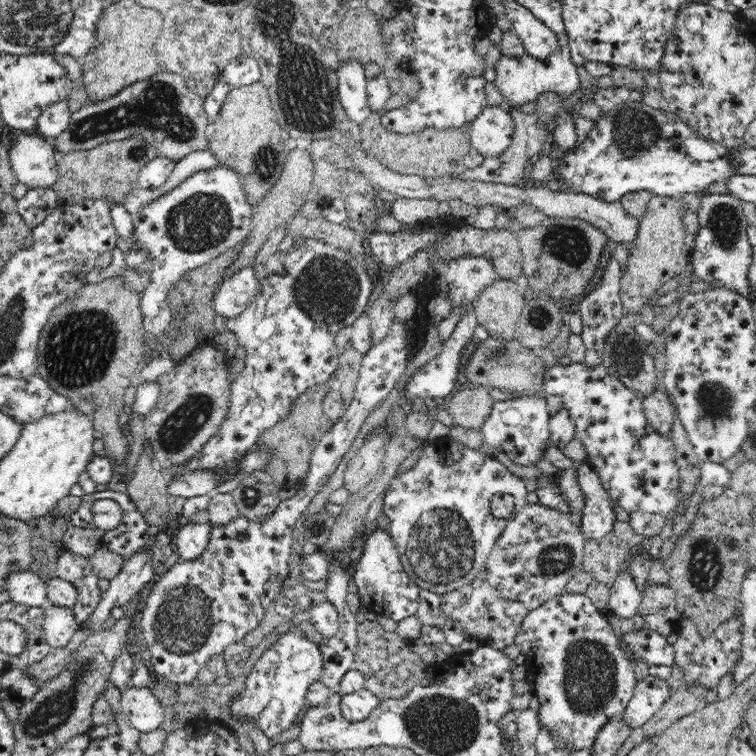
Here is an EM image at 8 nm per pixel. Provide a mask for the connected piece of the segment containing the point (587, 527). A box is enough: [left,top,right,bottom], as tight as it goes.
[577,464,616,540]

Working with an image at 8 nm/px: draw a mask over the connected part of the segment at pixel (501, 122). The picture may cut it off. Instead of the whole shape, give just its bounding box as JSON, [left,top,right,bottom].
[471,107,516,158]

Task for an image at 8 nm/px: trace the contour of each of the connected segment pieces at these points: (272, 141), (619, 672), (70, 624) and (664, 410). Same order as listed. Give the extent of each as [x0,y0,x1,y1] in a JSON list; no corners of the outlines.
[[210,81,288,205],[515,594,674,751],[43,605,79,649],[641,389,674,437]]

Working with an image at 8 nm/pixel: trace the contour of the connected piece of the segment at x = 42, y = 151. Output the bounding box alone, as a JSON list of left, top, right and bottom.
[8,132,58,188]

